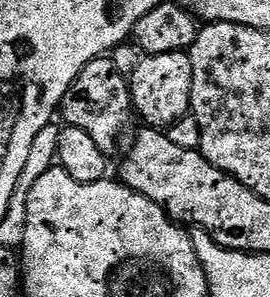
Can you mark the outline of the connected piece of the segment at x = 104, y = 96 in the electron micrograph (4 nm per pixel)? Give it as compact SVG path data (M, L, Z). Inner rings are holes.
M111 56L95 58L78 72L74 84L66 92L66 96L60 102L59 117L70 126L77 126L96 141L98 148L109 156L120 146L120 133L134 122L132 109L132 88L129 79L118 68L114 68L114 60Z

